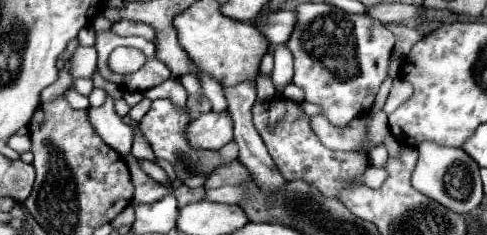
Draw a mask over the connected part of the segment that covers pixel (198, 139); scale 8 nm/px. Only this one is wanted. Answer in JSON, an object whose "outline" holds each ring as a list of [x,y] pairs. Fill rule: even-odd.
{"outline":[[[224,112],[202,114],[188,126],[188,142],[200,150],[220,150],[232,140],[232,118]]]}

